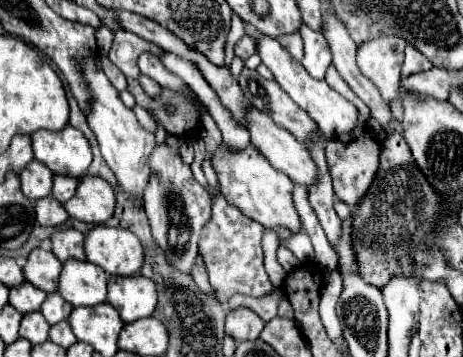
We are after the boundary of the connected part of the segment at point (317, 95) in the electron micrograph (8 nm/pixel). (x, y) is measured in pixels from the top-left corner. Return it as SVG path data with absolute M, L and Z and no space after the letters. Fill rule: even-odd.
M262 35L258 39L258 53L262 57L262 63L274 73L274 79L280 83L280 87L292 97L292 101L298 107L302 107L316 121L316 125L328 139L350 133L358 125L358 117L360 117L358 109L350 101L346 101L340 93L330 89L326 81L318 81L310 77L310 73L302 67L302 63L292 59L290 53L286 53L286 49L282 49L282 45L278 45L276 39Z

